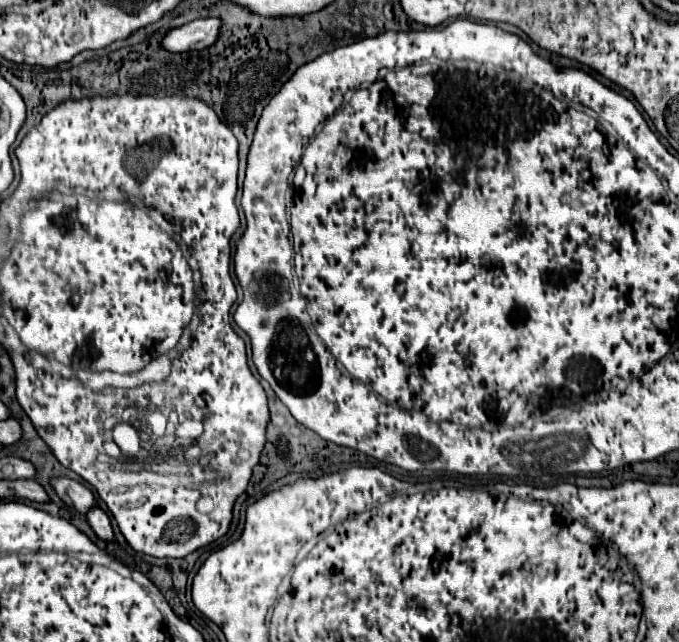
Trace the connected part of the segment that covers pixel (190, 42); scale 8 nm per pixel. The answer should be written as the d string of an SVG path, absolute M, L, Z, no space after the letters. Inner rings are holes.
M199 19L169 31L163 39L163 47L167 51L199 51L211 47L221 29L221 19Z

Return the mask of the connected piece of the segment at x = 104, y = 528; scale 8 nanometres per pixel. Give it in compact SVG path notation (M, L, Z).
M99 507L91 509L87 513L87 521L89 525L93 527L93 531L97 533L97 537L101 537L103 541L115 541L115 535L113 535L113 527L111 527L111 521L107 517L107 513Z

